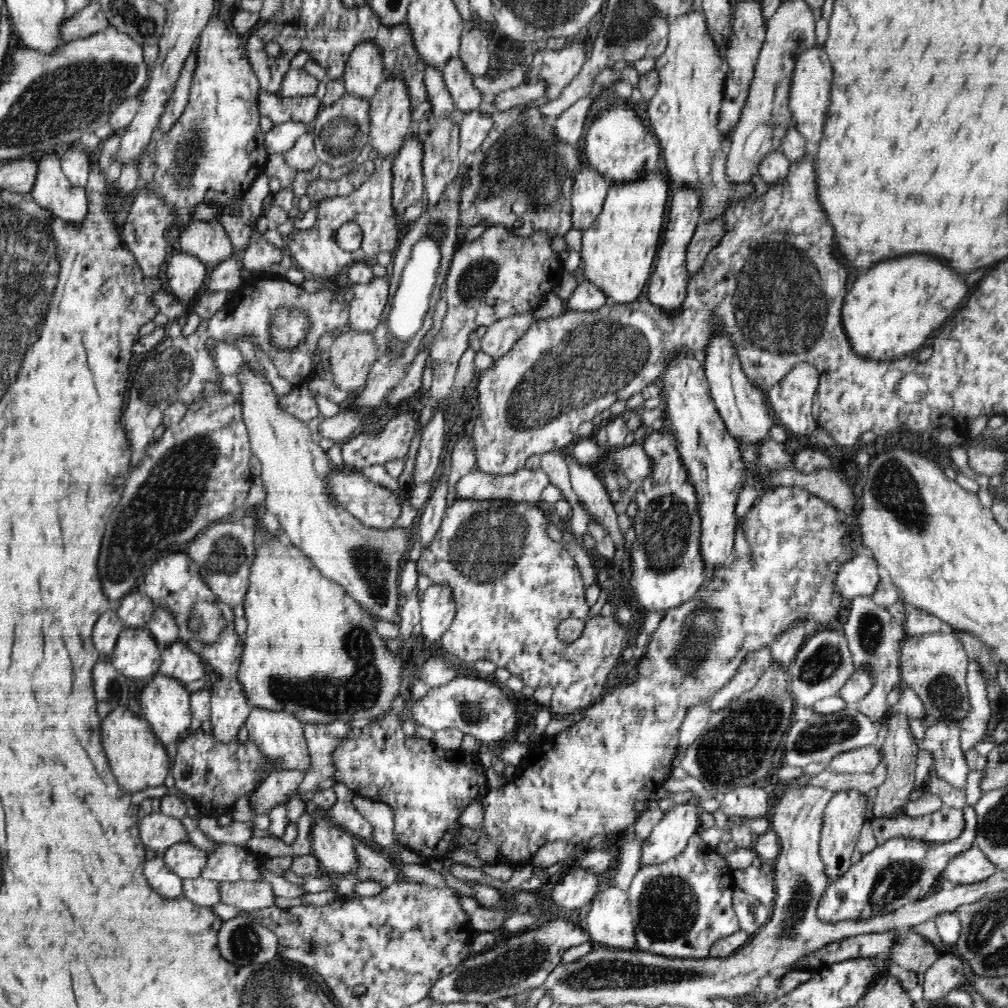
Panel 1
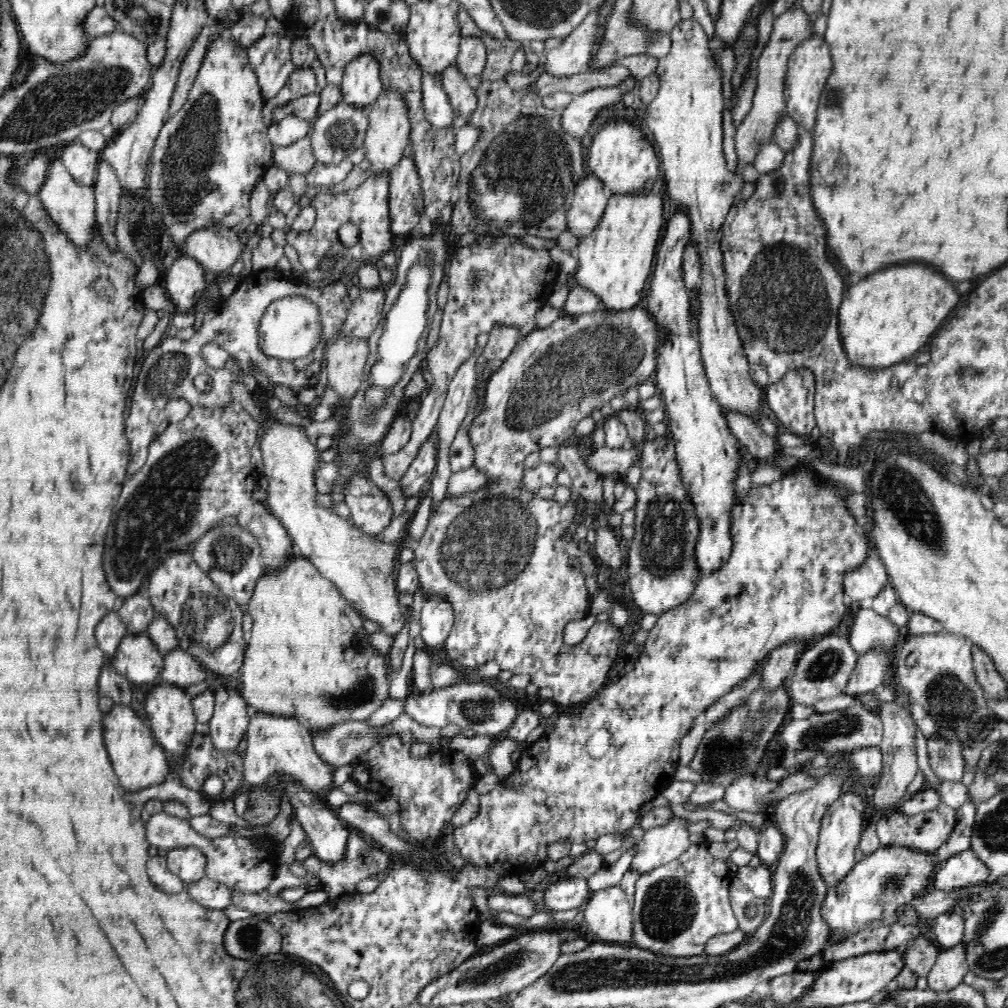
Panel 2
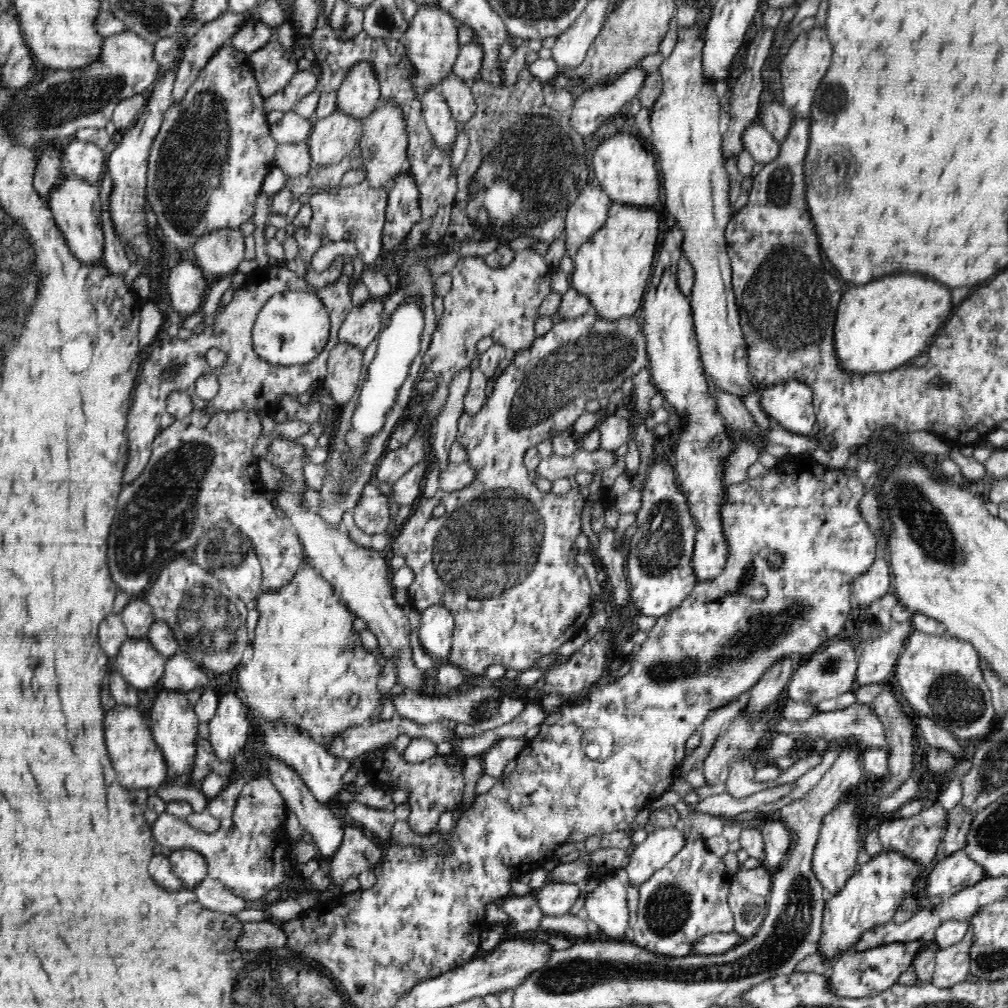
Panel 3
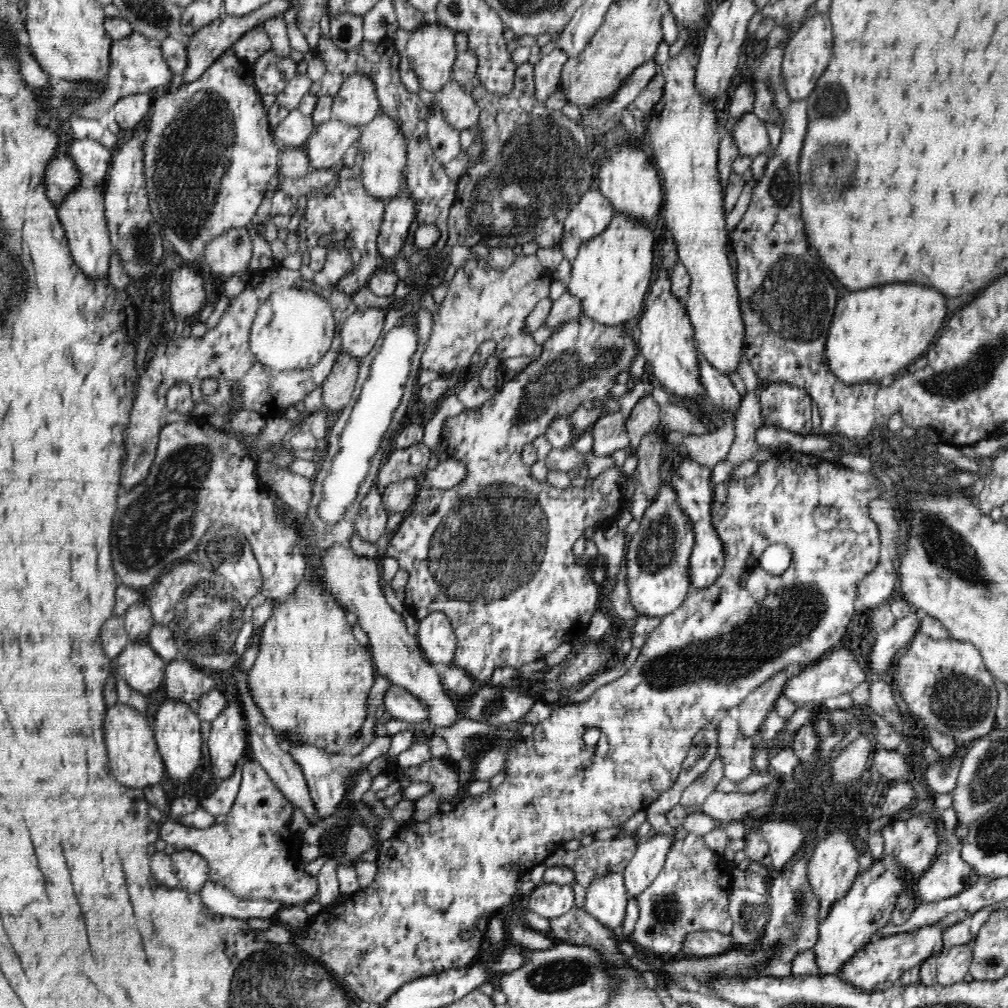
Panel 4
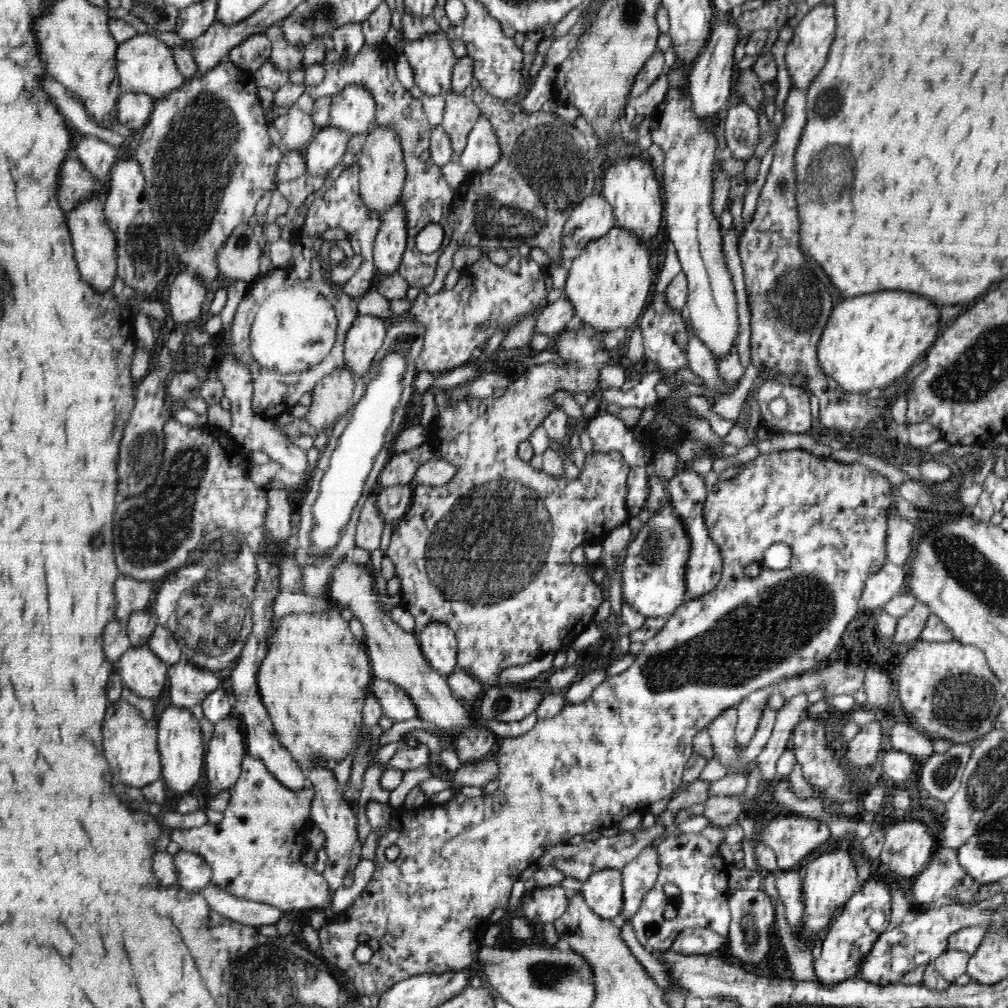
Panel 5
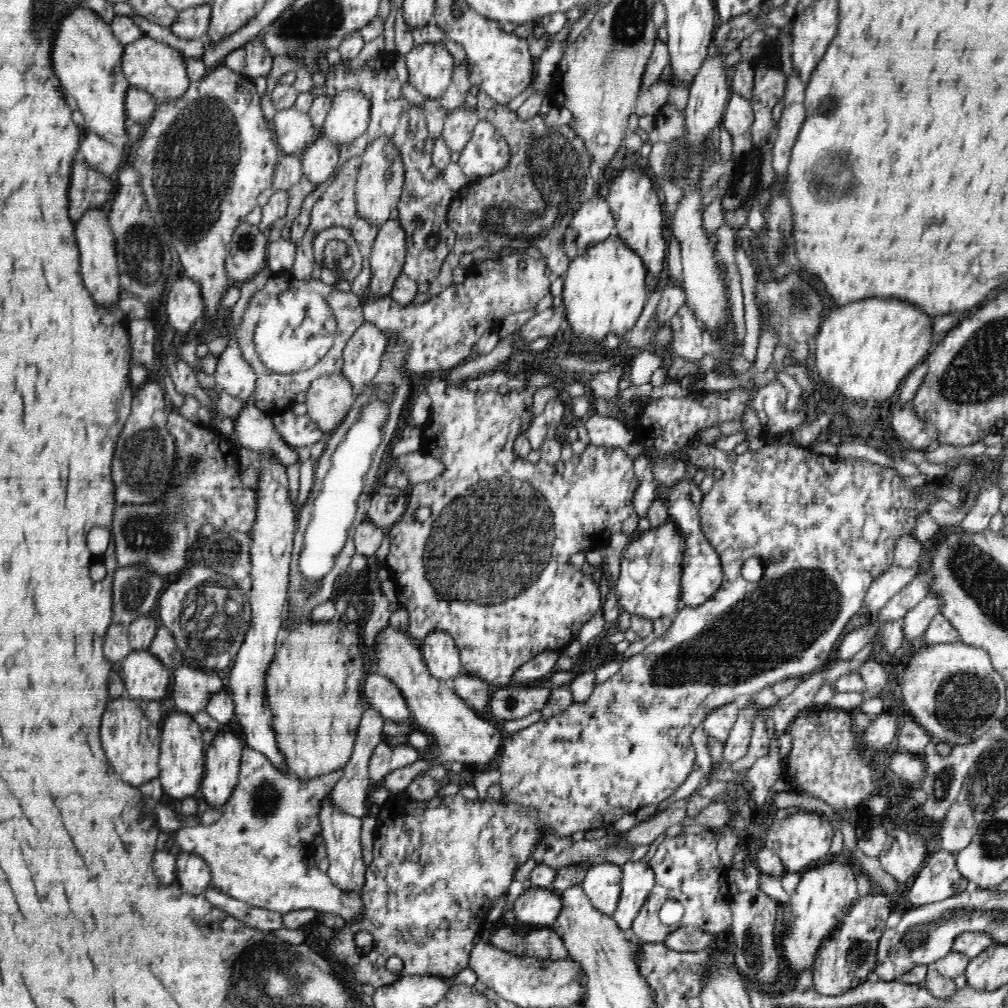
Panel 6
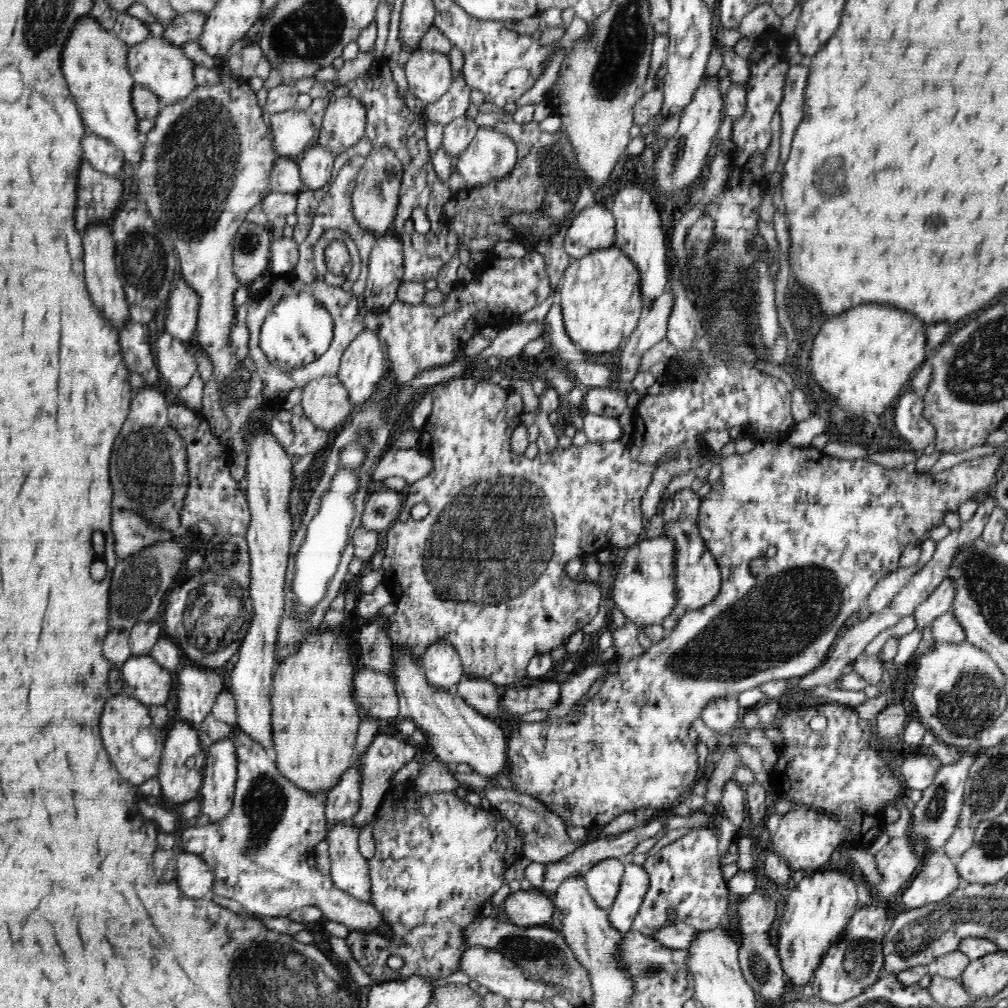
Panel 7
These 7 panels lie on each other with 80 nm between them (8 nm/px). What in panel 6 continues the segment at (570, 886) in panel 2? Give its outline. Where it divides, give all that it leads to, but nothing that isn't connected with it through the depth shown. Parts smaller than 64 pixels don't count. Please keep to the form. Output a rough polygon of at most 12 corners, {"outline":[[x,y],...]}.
{"outline":[[531,888],[514,902],[516,923],[551,927],[557,890]]}

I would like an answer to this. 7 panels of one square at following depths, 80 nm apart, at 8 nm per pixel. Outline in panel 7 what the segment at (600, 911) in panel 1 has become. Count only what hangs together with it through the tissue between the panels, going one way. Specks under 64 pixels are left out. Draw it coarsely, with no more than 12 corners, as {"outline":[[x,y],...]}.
{"outline":[[625,861],[598,862],[584,875],[600,909],[614,905]]}

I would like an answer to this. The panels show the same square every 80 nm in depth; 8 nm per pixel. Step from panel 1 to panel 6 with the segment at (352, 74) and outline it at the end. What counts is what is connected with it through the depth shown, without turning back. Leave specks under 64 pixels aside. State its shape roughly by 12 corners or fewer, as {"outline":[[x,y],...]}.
{"outline":[[354,89],[331,100],[319,133],[340,148],[364,134],[370,99]]}

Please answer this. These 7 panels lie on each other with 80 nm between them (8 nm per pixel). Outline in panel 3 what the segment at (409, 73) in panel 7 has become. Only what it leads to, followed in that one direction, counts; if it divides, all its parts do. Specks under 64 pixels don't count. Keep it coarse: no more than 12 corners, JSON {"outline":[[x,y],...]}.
{"outline":[[420,5],[402,43],[420,82],[440,86],[458,56],[455,19]]}

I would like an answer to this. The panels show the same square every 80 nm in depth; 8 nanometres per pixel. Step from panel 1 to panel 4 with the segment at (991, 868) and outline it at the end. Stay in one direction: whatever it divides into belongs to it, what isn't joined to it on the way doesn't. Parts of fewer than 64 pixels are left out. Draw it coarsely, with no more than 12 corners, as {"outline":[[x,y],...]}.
{"outline":[[959,847],[938,852],[918,880],[918,902],[956,896],[979,875]]}

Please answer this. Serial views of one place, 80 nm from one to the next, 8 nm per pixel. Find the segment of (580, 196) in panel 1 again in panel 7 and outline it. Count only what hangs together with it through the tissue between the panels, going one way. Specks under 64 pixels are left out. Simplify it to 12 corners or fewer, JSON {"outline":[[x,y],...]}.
{"outline":[[594,202],[575,216],[564,246],[579,259],[615,244],[615,216]]}

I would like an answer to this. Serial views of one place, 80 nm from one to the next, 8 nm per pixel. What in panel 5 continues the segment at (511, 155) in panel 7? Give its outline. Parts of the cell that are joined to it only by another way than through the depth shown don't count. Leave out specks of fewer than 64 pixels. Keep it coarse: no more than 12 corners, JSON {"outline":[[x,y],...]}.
{"outline":[[482,114],[467,136],[460,164],[476,174],[500,160],[497,136]]}

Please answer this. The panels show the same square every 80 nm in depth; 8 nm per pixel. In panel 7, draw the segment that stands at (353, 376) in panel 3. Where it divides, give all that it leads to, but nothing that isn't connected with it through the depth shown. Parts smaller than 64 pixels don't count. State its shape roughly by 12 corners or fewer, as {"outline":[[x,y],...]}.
{"outline":[[336,375],[303,389],[304,416],[331,431],[351,418]]}

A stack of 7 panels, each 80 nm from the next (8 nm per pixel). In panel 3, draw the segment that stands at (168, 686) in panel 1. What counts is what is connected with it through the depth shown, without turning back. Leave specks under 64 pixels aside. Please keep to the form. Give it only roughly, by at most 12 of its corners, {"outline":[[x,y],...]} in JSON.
{"outline":[[162,689],[150,728],[167,768],[188,773],[199,720],[186,693]]}

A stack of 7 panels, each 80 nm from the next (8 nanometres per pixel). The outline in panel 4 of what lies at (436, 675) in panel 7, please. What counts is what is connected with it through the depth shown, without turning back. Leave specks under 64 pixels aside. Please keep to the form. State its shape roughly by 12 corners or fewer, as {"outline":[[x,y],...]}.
{"outline":[[440,611],[419,620],[416,636],[426,660],[453,665],[457,639]]}

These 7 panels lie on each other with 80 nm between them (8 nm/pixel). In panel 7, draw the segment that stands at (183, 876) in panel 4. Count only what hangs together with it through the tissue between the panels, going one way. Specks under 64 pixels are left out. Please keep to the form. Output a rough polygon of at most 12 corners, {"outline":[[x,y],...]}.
{"outline":[[177,855],[176,882],[194,899],[211,894],[214,876],[202,857]]}

